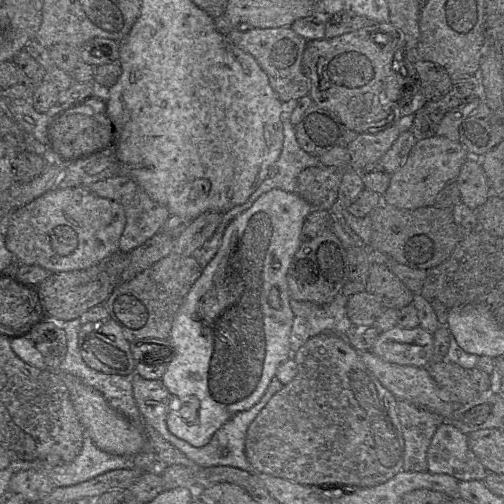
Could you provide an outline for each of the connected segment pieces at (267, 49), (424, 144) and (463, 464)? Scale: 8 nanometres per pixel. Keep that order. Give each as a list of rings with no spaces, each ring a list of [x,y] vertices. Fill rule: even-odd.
[[[291,27],[232,30],[226,37],[257,61],[282,103],[309,95],[310,82],[302,70],[302,57],[308,41]]]
[[[434,135],[417,141],[405,163],[391,175],[389,187],[382,195],[382,204],[407,210],[433,206],[442,189],[458,177],[469,156],[460,142],[442,136]]]
[[[446,421],[437,428],[432,437],[427,451],[427,471],[433,474],[446,474],[458,481],[483,481],[488,473],[469,448],[467,435]]]

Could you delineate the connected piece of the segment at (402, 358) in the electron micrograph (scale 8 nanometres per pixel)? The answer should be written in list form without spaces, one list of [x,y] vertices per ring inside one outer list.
[[[396,326],[380,333],[370,351],[389,363],[427,367],[432,361],[433,344],[433,334],[421,327],[402,329]]]

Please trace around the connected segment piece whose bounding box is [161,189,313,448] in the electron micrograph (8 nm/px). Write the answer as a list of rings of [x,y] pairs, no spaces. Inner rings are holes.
[[[272,189],[262,194],[253,205],[234,218],[224,231],[220,247],[210,262],[202,268],[201,274],[194,282],[182,304],[180,305],[171,326],[168,339],[169,347],[166,355],[168,361],[166,370],[161,377],[161,382],[173,396],[172,409],[166,417],[168,431],[177,438],[186,441],[191,446],[200,448],[209,443],[213,434],[234,414],[246,411],[256,404],[265,393],[270,381],[274,378],[277,368],[288,359],[292,358],[290,349],[290,334],[294,315],[290,308],[290,294],[287,283],[287,271],[301,244],[301,231],[305,218],[312,212],[313,207],[297,193],[289,193],[281,189]],[[181,403],[184,405],[195,404],[196,423],[191,420],[181,420]]]

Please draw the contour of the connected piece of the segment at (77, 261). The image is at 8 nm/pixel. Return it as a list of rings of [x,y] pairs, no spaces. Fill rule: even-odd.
[[[54,187],[32,202],[7,214],[1,222],[6,248],[24,265],[38,265],[50,273],[83,270],[98,264],[119,251],[119,240],[126,217],[123,207],[109,199],[101,198],[88,188]]]

